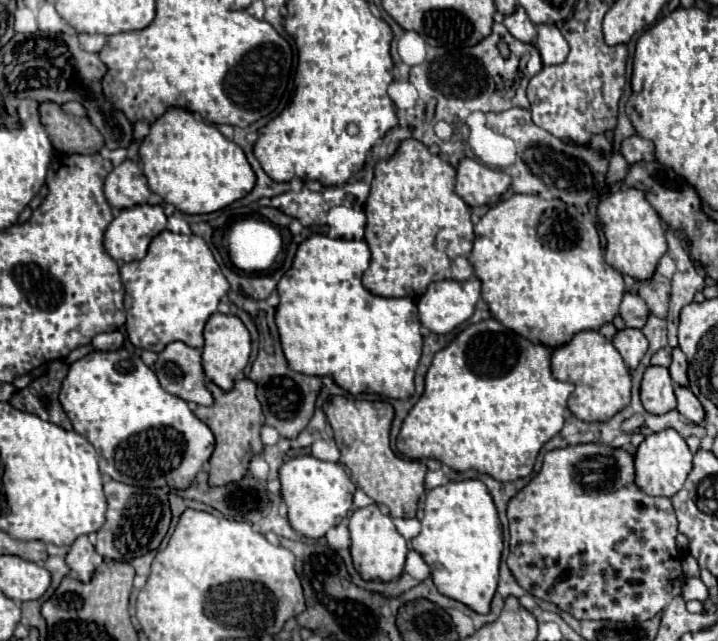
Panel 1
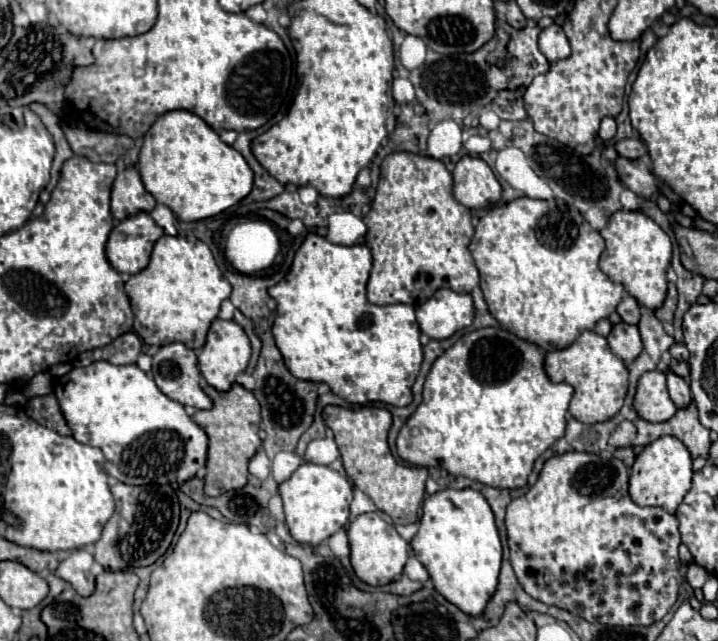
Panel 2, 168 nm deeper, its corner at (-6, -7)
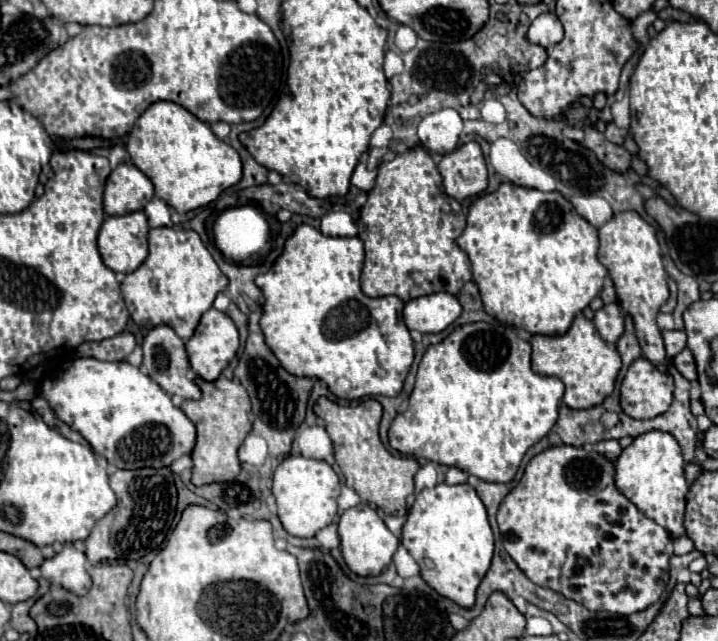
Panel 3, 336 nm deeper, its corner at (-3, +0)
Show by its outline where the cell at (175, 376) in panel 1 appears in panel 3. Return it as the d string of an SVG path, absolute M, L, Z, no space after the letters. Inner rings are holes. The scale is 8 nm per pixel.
M167 325L153 327L143 339L141 347L143 347L143 369L155 383L159 383L169 395L181 395L183 399L201 399L201 389L187 377L191 365L187 359L185 343L175 335L171 327Z

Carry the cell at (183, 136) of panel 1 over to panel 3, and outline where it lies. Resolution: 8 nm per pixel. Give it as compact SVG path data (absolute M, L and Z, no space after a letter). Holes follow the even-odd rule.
M157 101L143 111L127 137L127 151L135 167L151 179L155 195L179 213L205 207L225 189L239 183L243 175L239 153L217 139L209 123L171 101Z

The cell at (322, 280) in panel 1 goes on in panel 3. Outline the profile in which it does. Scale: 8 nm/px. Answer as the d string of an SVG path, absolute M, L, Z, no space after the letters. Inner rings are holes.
M299 225L295 233L287 239L285 251L277 259L277 263L267 271L265 275L259 275L255 279L257 287L265 295L265 305L263 305L263 317L261 317L261 329L265 335L265 341L269 349L275 353L275 357L281 361L281 365L297 377L319 377L321 381L327 383L331 393L335 393L338 399L362 399L369 396L387 395L387 397L397 397L403 389L403 381L411 369L413 363L413 339L409 335L407 325L403 323L403 317L399 309L403 309L403 301L399 297L381 297L381 299L371 299L361 291L359 285L359 273L365 261L365 251L363 251L363 241L359 237L327 237L319 229L311 225Z

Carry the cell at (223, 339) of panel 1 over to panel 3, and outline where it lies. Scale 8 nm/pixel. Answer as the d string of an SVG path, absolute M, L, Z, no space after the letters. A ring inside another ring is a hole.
M209 309L201 317L201 321L195 329L195 335L187 341L187 353L189 353L191 369L199 377L203 377L205 381L215 381L221 375L221 371L233 361L237 349L239 349L239 331L227 313L217 311L217 309Z

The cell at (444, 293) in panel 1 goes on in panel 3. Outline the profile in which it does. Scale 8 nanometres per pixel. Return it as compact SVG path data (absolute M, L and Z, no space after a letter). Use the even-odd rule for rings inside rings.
M439 291L407 301L403 319L409 329L417 329L421 333L441 333L461 315L461 311L463 307L455 295Z

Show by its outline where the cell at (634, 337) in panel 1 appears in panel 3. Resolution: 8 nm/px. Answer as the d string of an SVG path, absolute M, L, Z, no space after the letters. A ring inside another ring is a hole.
M617 303L605 305L603 309L599 309L595 313L593 319L599 335L607 341L607 343L617 343L619 337L625 331L625 317L623 317L623 309Z

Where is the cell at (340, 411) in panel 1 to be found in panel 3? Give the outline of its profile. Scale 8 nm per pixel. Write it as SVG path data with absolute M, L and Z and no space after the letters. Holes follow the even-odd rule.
M319 397L313 411L323 419L325 429L333 439L335 459L345 475L347 487L355 489L363 501L383 509L385 515L407 515L407 497L415 491L415 473L419 471L419 463L415 457L391 455L381 443L381 403L375 399L363 399L355 405L339 405L327 397Z

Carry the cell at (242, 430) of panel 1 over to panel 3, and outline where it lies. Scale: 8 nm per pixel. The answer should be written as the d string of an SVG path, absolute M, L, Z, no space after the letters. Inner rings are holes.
M195 377L195 383L203 391L199 401L183 401L183 413L197 427L197 443L193 449L193 485L209 485L209 483L225 483L233 481L241 471L241 461L237 459L237 449L251 433L251 399L239 381L219 377L217 381L203 381Z

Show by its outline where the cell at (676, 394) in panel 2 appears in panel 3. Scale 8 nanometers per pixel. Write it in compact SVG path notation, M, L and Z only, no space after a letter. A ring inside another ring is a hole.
M625 211L613 215L611 221L607 221L599 229L599 253L597 253L601 265L609 271L609 277L615 283L617 299L621 307L633 315L635 321L635 333L639 337L643 355L663 373L669 371L669 357L665 355L665 345L661 331L655 323L655 317L659 313L659 307L669 297L667 287L667 273L663 269L661 261L661 247L657 241L657 231L653 225L649 225L639 213Z

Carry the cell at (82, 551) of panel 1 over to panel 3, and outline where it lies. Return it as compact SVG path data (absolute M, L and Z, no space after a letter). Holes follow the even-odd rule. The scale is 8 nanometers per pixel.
M67 543L61 553L41 565L41 575L55 585L63 585L75 595L85 595L91 589L91 577L85 569L85 561L85 553Z

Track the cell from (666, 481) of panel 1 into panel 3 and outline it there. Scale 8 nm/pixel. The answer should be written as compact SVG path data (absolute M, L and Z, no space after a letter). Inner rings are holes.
M663 431L643 433L643 437L635 437L633 443L623 449L619 459L615 461L615 485L617 489L637 505L647 517L657 521L661 527L669 529L671 537L685 535L683 533L683 505L685 493L689 489L687 479L683 475L683 455L675 437Z

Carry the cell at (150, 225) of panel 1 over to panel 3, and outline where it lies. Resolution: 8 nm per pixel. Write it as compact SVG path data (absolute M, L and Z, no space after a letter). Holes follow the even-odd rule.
M143 211L107 217L99 231L99 253L115 273L135 271L147 257L149 221Z

